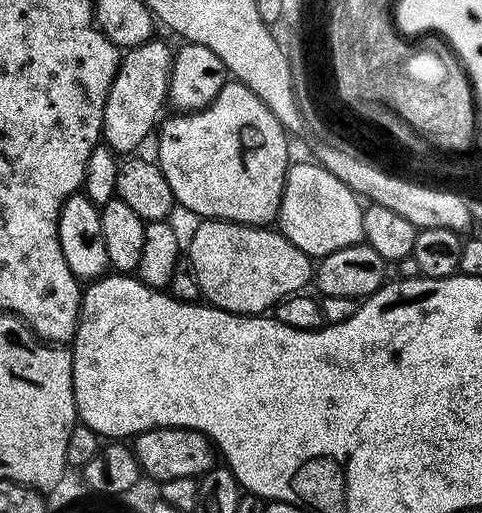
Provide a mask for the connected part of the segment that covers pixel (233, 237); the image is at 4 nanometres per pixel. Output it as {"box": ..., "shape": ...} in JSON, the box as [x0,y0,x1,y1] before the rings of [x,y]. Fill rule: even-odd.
{"box":[185,219,313,316],"shape":[[[204,219],[199,222],[195,228],[195,233],[191,236],[191,245],[186,245],[185,256],[191,259],[191,268],[195,271],[195,280],[199,283],[199,288],[203,291],[202,299],[208,304],[214,304],[215,307],[225,310],[226,312],[235,312],[239,316],[258,316],[267,314],[274,309],[276,304],[286,300],[287,297],[293,296],[304,291],[306,284],[310,285],[313,280],[313,260],[307,256],[297,246],[293,246],[293,242],[289,242],[289,238],[285,238],[282,232],[271,226],[256,226],[253,224],[234,224],[231,220],[209,220]]]}

